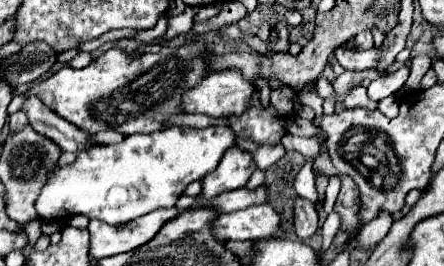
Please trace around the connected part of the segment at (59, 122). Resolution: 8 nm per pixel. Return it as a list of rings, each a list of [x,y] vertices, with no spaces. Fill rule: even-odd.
[[[29,95],[23,101],[21,111],[29,117],[29,125],[49,137],[51,141],[55,141],[63,151],[73,151],[73,153],[81,153],[83,149],[89,149],[89,133],[77,129],[75,125],[71,125],[69,121],[63,121],[61,117],[57,117],[53,111],[49,111],[39,97]]]

